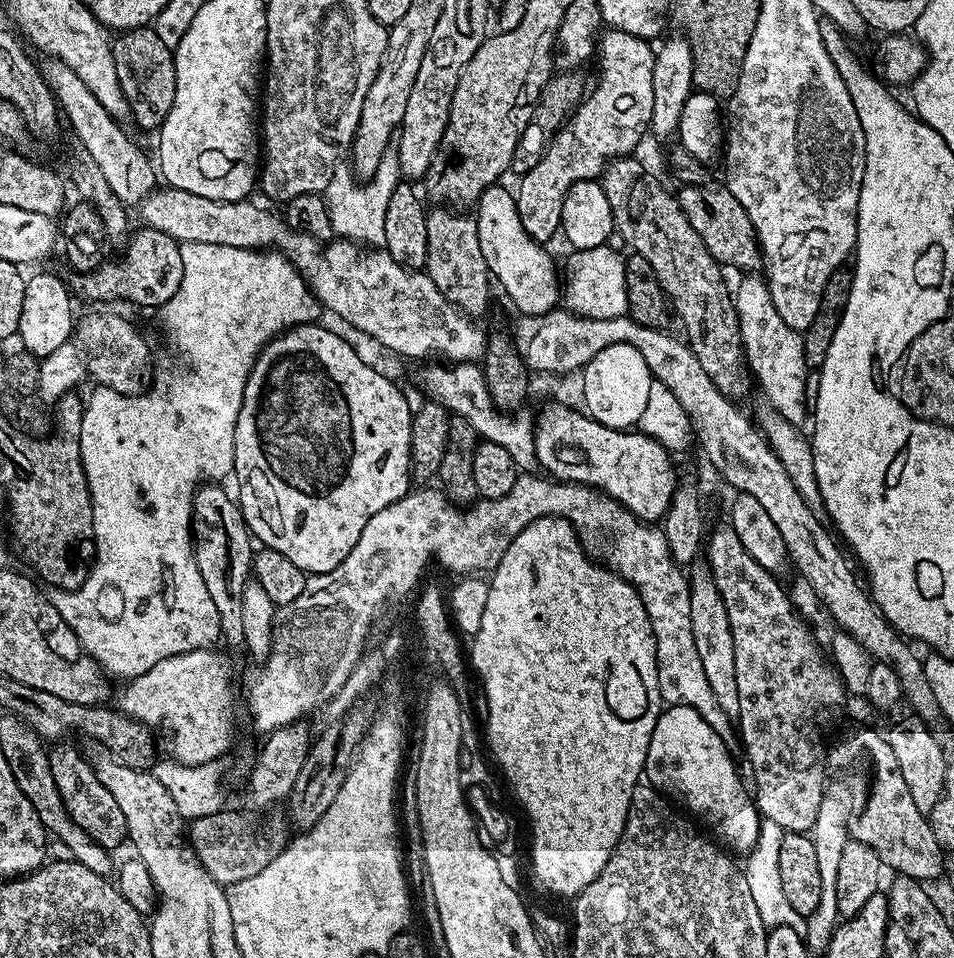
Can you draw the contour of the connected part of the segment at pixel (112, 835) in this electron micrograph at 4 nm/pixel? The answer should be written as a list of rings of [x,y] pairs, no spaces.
[[[56,742],[48,748],[50,774],[54,776],[54,786],[58,788],[58,794],[62,796],[70,818],[78,826],[82,826],[82,830],[86,830],[86,834],[90,834],[94,842],[109,850],[115,850],[120,843],[125,843],[128,835],[126,818],[118,807],[118,802],[114,802],[114,794],[110,794],[110,790],[106,790],[106,786],[102,786],[96,776],[93,761],[87,760],[78,749],[64,743],[68,742]]]

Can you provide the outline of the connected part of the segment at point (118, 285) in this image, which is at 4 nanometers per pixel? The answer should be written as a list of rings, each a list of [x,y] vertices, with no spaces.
[[[141,227],[141,232],[133,231],[128,237],[124,261],[121,264],[105,262],[95,272],[86,272],[79,277],[80,292],[88,300],[129,300],[140,308],[159,310],[164,307],[174,294],[178,294],[178,286],[182,286],[182,254],[180,244],[161,232],[153,232],[151,228]]]

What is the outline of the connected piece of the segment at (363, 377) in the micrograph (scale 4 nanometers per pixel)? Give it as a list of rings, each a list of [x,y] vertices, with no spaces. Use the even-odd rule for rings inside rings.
[[[313,322],[311,324],[299,324],[296,328],[290,328],[280,336],[275,336],[270,340],[264,349],[258,354],[258,358],[254,362],[254,366],[250,370],[250,378],[246,382],[246,390],[242,394],[242,410],[238,410],[238,422],[234,430],[234,481],[240,487],[240,496],[238,495],[238,503],[245,522],[251,535],[255,537],[265,548],[273,548],[278,550],[278,554],[286,554],[286,558],[290,558],[290,562],[294,562],[294,566],[298,566],[305,574],[315,574],[317,572],[329,572],[334,570],[334,566],[338,566],[342,562],[342,558],[346,558],[346,554],[350,554],[350,550],[354,550],[354,542],[358,542],[358,534],[362,534],[362,526],[366,526],[366,522],[370,522],[370,518],[374,518],[374,514],[378,514],[378,510],[386,510],[386,506],[390,506],[394,502],[398,502],[410,491],[410,473],[412,470],[412,459],[410,458],[410,426],[412,425],[413,405],[408,405],[406,397],[400,393],[400,388],[392,380],[387,380],[382,373],[376,368],[371,368],[342,337],[336,332],[331,332],[328,328],[323,328],[323,323]]]

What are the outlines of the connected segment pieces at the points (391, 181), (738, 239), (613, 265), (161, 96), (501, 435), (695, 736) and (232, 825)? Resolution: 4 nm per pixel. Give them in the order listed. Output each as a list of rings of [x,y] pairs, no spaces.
[[[399,133],[391,136],[378,170],[370,180],[361,182],[349,165],[341,164],[335,168],[325,188],[324,197],[332,231],[339,239],[351,240],[353,243],[370,248],[384,246],[387,207],[391,195],[402,180],[401,167],[398,166],[398,138]]]
[[[711,183],[681,187],[678,199],[682,214],[686,214],[690,226],[694,226],[698,238],[702,238],[706,250],[710,250],[717,262],[729,269],[741,268],[741,273],[744,274],[755,273],[759,269],[756,267],[761,267],[762,264],[762,249],[760,241],[756,239],[754,226],[746,210],[742,210],[738,198],[730,194],[727,186],[714,187]]]
[[[594,246],[593,248],[581,248],[571,253],[573,256],[568,260],[568,280],[566,276],[566,287],[562,292],[562,304],[567,311],[574,316],[585,316],[586,318],[618,318],[625,315],[628,310],[626,302],[626,272],[624,270],[625,257],[619,252],[607,247]]]
[[[152,26],[124,30],[117,36],[120,37],[111,41],[114,70],[118,72],[122,94],[126,94],[132,108],[132,120],[140,128],[159,129],[166,114],[170,114],[170,106],[174,106],[176,57],[173,49],[162,43]]]
[[[452,362],[448,368],[428,368],[424,372],[424,388],[431,399],[449,413],[466,418],[470,426],[474,426],[480,440],[489,440],[498,446],[503,446],[514,458],[517,469],[532,470],[537,467],[536,459],[536,426],[533,413],[516,410],[511,414],[501,412],[494,406],[490,398],[490,390],[486,390],[483,367],[472,362]]]
[[[685,704],[665,707],[656,719],[654,734],[650,734],[644,776],[657,792],[667,794],[673,801],[681,800],[697,821],[705,820],[716,831],[717,841],[725,840],[720,842],[733,853],[747,854],[754,846],[762,817],[749,789],[736,781],[736,768],[724,744],[725,737],[717,734],[698,710]]]
[[[226,806],[208,815],[193,817],[187,825],[186,838],[197,860],[216,884],[224,888],[235,887],[238,882],[269,871],[275,865],[278,854],[287,847],[289,825],[285,817],[280,816],[272,817],[268,825],[251,831],[246,825],[240,825],[239,812]]]

